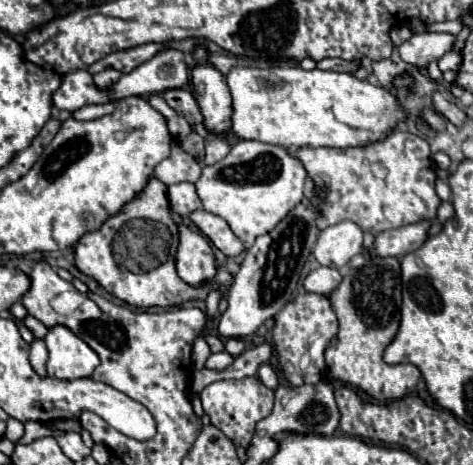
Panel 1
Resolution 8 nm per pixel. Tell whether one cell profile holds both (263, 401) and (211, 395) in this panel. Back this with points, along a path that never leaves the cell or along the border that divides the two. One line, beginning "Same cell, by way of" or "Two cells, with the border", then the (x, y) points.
Same cell, by way of (261, 400), (248, 391), (230, 388)

